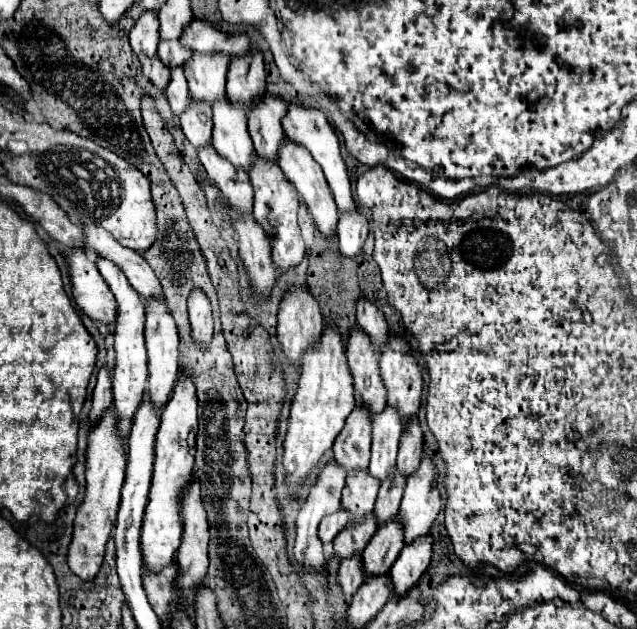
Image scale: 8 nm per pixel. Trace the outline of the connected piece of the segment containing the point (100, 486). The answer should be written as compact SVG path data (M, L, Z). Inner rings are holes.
M109 409L99 421L99 425L95 427L95 431L89 435L87 471L85 471L87 489L85 489L83 503L77 507L73 539L67 553L69 569L83 581L93 581L97 571L101 569L105 543L109 541L111 531L115 527L115 519L117 519L121 487L125 481L125 465L127 465L127 449L123 449L121 439L117 439L115 435L115 413L113 409Z

